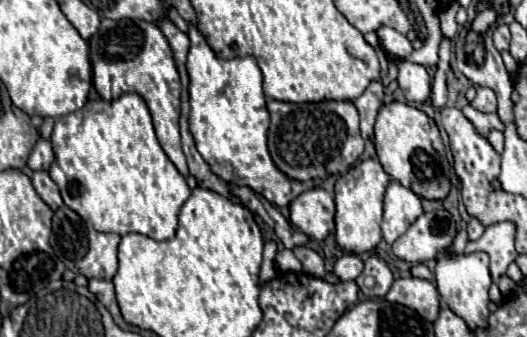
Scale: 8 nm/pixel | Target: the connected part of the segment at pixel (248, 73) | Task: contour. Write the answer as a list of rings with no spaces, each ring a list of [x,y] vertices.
[[[189,24],[188,37],[192,43],[186,61],[190,75],[190,131],[198,153],[224,181],[260,193],[278,209],[288,207],[294,197],[312,189],[314,181],[290,181],[290,177],[274,165],[268,153],[266,133],[270,127],[270,115],[266,109],[262,71],[258,63],[254,57],[236,57],[228,61],[218,59],[192,24]]]

